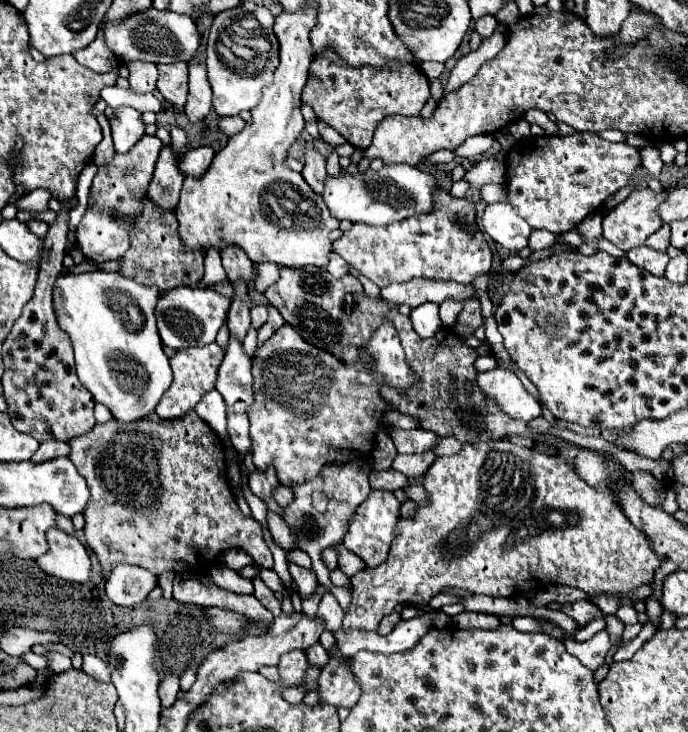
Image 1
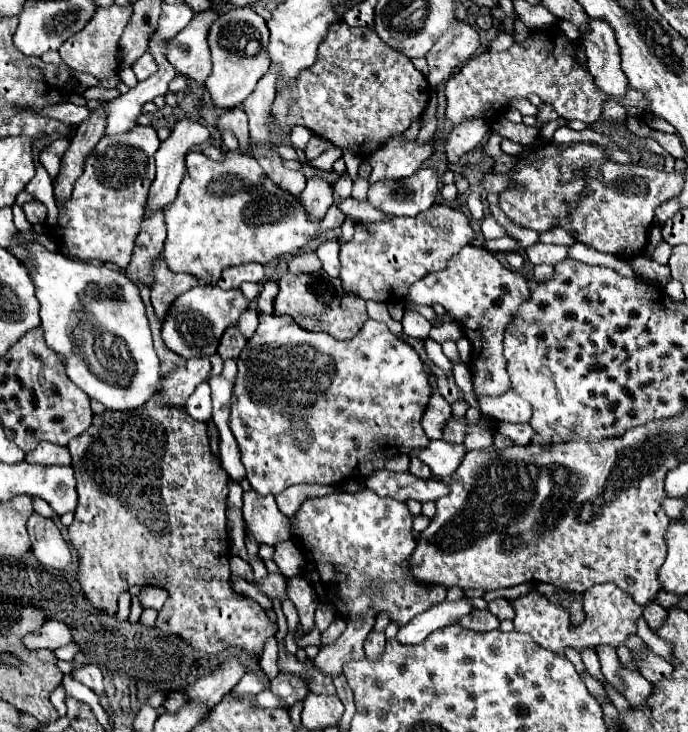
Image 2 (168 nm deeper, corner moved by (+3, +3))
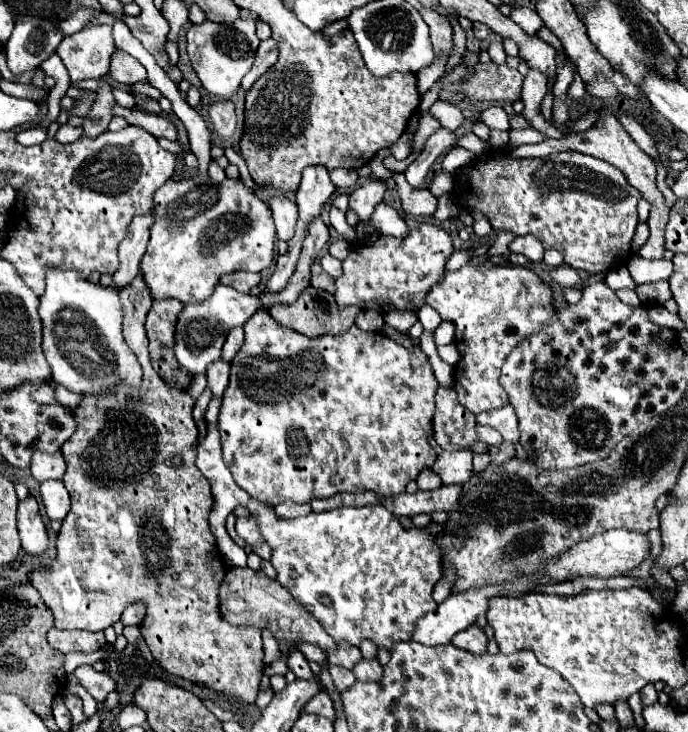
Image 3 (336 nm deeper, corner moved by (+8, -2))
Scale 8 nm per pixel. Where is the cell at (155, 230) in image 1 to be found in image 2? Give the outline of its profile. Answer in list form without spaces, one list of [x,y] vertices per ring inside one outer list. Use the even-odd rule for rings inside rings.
[[[157,256],[153,260],[153,286],[151,286],[151,304],[155,308],[155,314],[163,320],[165,312],[169,310],[173,298],[177,294],[183,294],[185,290],[199,284],[199,280],[193,274],[175,274],[165,264],[163,256]]]

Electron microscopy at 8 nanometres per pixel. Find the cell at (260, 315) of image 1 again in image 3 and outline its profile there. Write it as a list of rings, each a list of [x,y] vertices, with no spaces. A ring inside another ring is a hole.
[[[242,327],[232,329],[232,331],[228,333],[228,339],[226,339],[224,347],[222,347],[222,359],[230,363],[230,361],[234,359],[234,355],[240,351],[242,343],[244,343],[244,329],[242,329]]]

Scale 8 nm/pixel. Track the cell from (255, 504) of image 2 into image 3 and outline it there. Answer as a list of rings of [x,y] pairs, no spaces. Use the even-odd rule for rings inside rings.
[[[238,519],[236,521],[236,533],[246,541],[246,545],[252,547],[252,553],[256,553],[262,559],[270,559],[270,547],[264,545],[264,539],[260,539],[260,533],[256,531],[256,521],[248,519]]]

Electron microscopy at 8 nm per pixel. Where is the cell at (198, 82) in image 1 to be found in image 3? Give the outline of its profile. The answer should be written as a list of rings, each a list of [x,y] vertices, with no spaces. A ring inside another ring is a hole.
[[[152,213],[132,219],[132,223],[128,227],[128,235],[124,237],[124,241],[118,247],[120,267],[112,275],[112,285],[110,285],[112,289],[120,291],[122,287],[128,287],[132,283],[132,279],[138,275],[138,265],[140,265],[140,259],[148,245],[148,227],[150,225],[152,225]]]

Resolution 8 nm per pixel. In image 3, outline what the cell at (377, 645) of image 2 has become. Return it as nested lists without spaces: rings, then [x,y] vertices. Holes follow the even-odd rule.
[[[362,659],[354,667],[354,675],[356,675],[356,681],[380,681],[382,667],[380,667],[380,663],[376,659],[372,659],[372,661]]]

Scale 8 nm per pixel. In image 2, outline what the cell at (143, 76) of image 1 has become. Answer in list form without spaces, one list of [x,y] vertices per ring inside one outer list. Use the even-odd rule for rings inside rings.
[[[87,88],[84,92],[84,98],[86,100],[104,100],[110,101],[120,96],[120,91],[117,88],[105,89],[105,88]]]

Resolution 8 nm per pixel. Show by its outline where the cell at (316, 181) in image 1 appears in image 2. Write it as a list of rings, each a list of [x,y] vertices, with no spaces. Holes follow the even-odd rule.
[[[309,178],[305,190],[301,192],[301,200],[305,208],[313,214],[313,218],[323,218],[325,212],[333,206],[333,192],[327,180],[323,178]]]

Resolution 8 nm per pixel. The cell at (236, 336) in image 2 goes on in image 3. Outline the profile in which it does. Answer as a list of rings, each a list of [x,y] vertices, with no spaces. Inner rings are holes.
[[[218,359],[216,363],[212,363],[212,367],[208,367],[206,371],[206,379],[208,379],[208,389],[212,391],[212,397],[222,397],[226,385],[228,385],[228,371],[230,371],[230,363],[224,363],[222,359]]]

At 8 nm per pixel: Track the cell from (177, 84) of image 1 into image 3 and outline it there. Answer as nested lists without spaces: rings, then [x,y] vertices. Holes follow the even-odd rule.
[[[116,49],[112,59],[110,59],[108,75],[112,75],[112,79],[118,81],[118,83],[134,85],[134,83],[140,83],[140,81],[146,79],[146,69],[132,55]]]

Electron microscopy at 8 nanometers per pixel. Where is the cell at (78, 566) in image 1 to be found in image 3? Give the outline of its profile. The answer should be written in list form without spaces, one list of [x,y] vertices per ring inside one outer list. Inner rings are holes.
[[[28,495],[24,501],[18,503],[18,533],[22,539],[22,549],[30,555],[40,555],[48,549],[48,535],[46,527],[38,513],[38,501],[34,495]]]

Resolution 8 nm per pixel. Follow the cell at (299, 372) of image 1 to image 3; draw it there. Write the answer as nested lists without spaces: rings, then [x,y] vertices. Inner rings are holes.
[[[266,309],[256,311],[244,325],[244,345],[242,351],[232,359],[230,369],[230,383],[222,397],[220,417],[218,417],[218,431],[222,437],[222,457],[226,467],[232,471],[234,481],[254,499],[260,499],[272,507],[294,501],[294,503],[310,503],[316,497],[332,497],[336,493],[358,493],[358,491],[374,491],[378,495],[398,495],[404,493],[408,481],[416,479],[422,469],[428,469],[436,461],[436,451],[430,447],[432,437],[432,417],[434,417],[434,395],[438,389],[438,381],[432,373],[428,357],[420,347],[402,347],[394,339],[388,339],[384,333],[370,333],[360,331],[358,327],[350,327],[340,335],[322,335],[310,339],[296,331],[288,331],[288,327],[280,327]]]

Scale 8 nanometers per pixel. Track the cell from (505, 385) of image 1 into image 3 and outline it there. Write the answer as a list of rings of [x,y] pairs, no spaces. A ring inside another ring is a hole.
[[[512,405],[494,409],[488,413],[480,413],[476,417],[476,423],[496,429],[504,437],[504,441],[518,443],[518,435],[520,435],[518,433],[518,419],[516,419],[516,413],[512,411]]]

